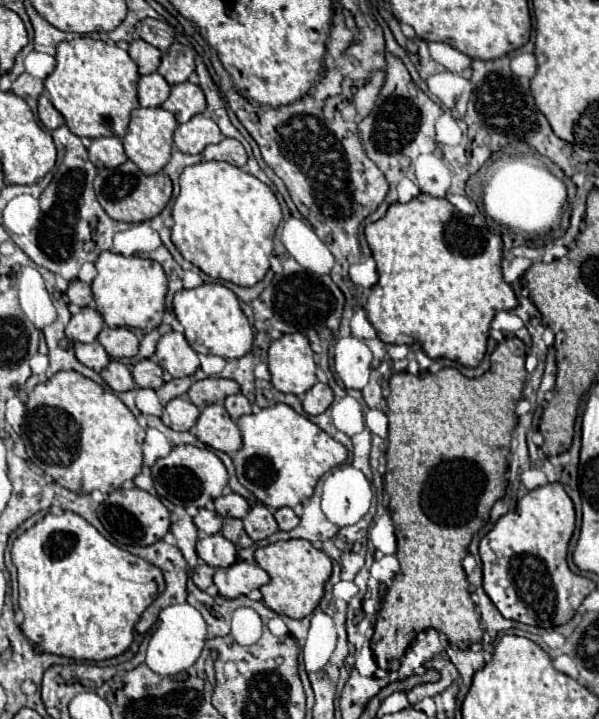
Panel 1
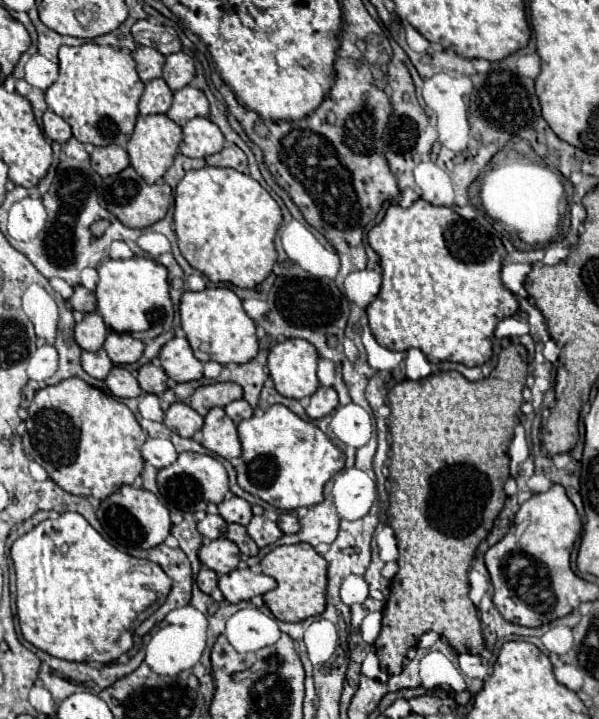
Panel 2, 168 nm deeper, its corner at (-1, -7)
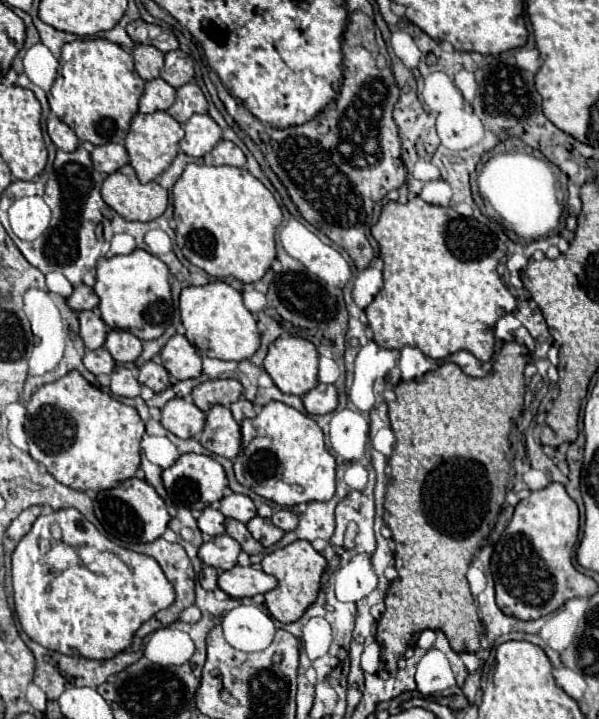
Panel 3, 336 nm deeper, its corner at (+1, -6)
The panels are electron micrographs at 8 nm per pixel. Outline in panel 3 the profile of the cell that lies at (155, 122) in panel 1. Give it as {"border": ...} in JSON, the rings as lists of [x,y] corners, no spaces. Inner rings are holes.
{"border":[[[154,111],[150,115],[144,115],[144,113],[134,115],[132,127],[126,137],[126,151],[130,155],[130,165],[134,167],[142,183],[154,181],[174,161],[174,157],[180,151],[178,143],[182,137],[184,137],[182,125],[174,117],[170,117],[166,111]]]}

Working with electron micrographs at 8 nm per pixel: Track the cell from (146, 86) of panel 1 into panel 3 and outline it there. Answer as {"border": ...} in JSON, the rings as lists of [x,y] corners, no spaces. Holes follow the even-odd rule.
{"border":[[[152,79],[146,81],[144,95],[140,97],[140,111],[142,113],[154,113],[154,111],[166,111],[176,99],[176,89],[170,87],[164,79]]]}

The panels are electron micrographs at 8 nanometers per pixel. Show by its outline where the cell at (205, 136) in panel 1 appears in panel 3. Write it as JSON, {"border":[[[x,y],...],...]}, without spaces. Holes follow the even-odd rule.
{"border":[[[192,115],[182,127],[186,135],[180,141],[180,149],[190,157],[206,157],[222,139],[222,131],[210,115]]]}

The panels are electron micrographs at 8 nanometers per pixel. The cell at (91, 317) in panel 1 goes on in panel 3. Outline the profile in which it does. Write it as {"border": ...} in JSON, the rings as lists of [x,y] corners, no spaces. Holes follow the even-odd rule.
{"border":[[[80,311],[80,337],[88,349],[98,349],[104,345],[106,339],[106,323],[96,311]]]}

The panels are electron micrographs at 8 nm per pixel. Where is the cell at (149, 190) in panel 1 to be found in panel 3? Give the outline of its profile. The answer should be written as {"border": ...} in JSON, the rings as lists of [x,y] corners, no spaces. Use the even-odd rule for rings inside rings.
{"border":[[[126,165],[104,179],[102,199],[126,221],[158,219],[168,207],[168,191],[156,181],[140,183],[132,165]]]}

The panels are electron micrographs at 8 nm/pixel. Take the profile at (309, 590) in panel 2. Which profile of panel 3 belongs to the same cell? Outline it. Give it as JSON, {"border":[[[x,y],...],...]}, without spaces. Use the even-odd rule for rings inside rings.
{"border":[[[294,541],[282,549],[276,549],[262,559],[262,569],[268,575],[274,575],[278,579],[278,585],[268,591],[266,597],[266,607],[274,619],[280,623],[292,623],[298,621],[304,611],[316,601],[318,589],[320,589],[320,577],[324,573],[326,559],[314,551],[314,547],[308,541]]]}

